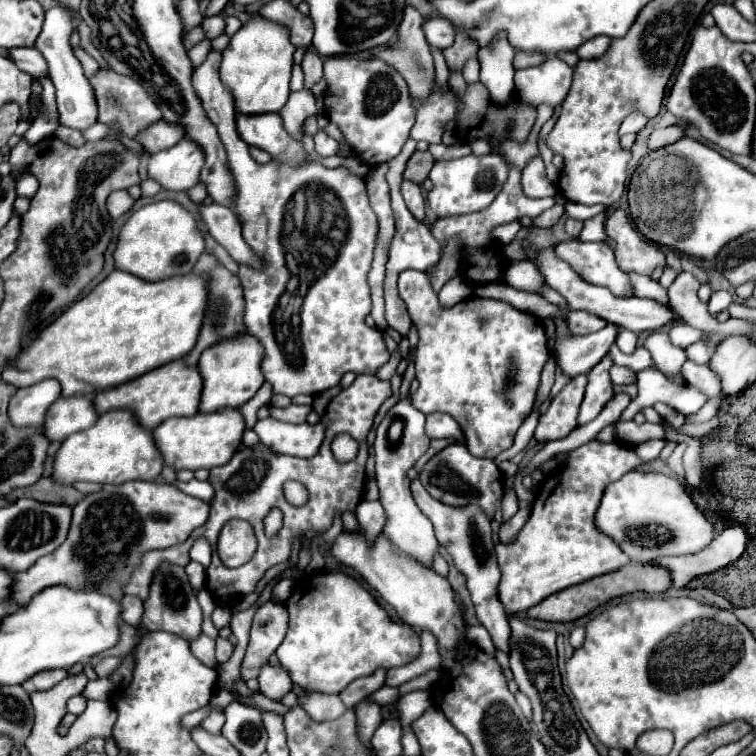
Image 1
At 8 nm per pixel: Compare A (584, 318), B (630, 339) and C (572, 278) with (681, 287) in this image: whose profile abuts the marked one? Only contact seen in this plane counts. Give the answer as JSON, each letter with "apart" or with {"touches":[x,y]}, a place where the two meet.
{"A":"apart","B":"apart","C":{"touches":[674,312]}}

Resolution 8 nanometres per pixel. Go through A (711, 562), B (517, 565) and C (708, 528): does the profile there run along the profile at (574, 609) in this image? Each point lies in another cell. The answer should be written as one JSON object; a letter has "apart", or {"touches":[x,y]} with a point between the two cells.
{"A":{"touches":[667,569]},"B":{"touches":[577,584]},"C":{"touches":[641,562]}}

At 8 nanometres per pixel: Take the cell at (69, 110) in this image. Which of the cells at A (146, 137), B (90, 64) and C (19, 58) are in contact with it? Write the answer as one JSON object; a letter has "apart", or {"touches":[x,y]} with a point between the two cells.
{"A":"apart","B":{"touches":[80,63]},"C":{"touches":[44,59]}}

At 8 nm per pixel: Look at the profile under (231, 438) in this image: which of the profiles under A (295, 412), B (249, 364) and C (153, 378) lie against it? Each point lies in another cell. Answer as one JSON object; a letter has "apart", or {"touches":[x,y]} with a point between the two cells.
{"A":"apart","B":{"touches":[219,410]},"C":{"touches":[175,416]}}

